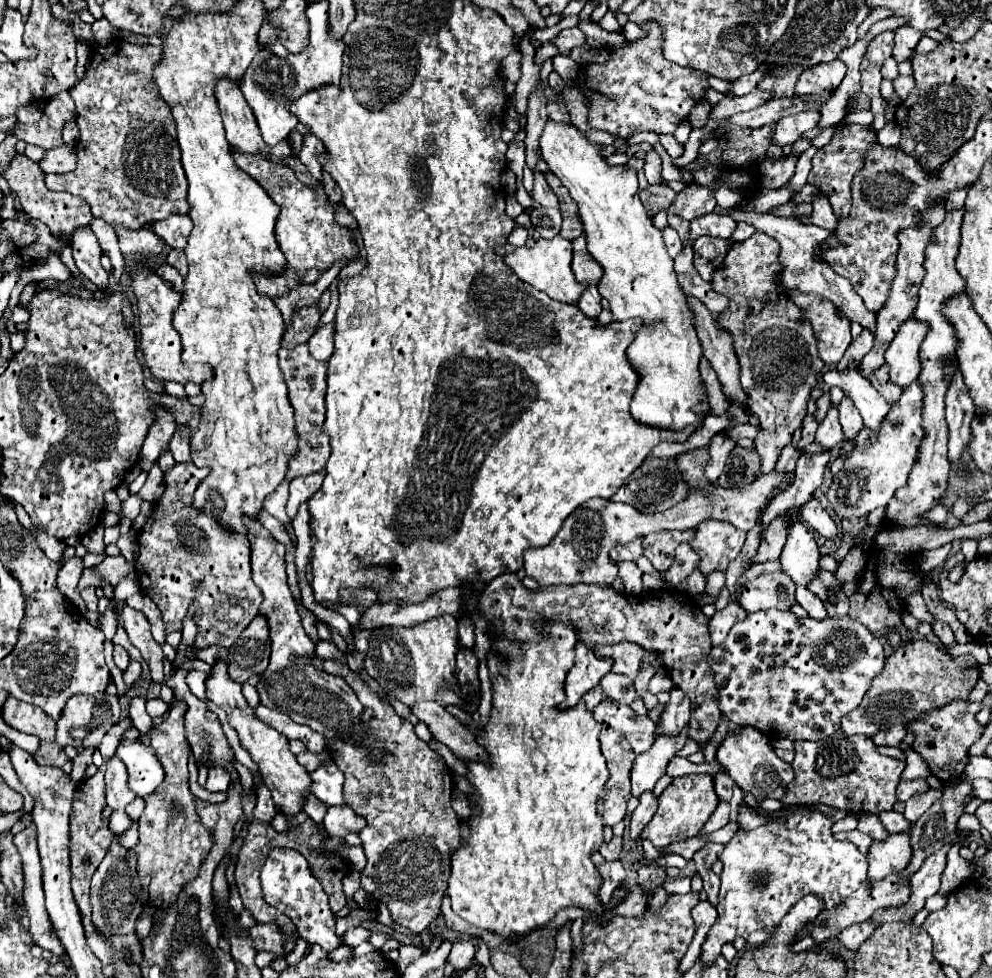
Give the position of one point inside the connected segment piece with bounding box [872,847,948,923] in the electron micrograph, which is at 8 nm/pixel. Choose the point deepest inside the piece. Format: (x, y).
(925, 883)

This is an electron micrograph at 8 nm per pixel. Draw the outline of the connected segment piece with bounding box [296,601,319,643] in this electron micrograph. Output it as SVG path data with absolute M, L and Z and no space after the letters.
M301 601L296 602L296 607L306 633L314 643L317 643L319 640L316 628L316 625L319 622L318 618L311 611L305 608Z

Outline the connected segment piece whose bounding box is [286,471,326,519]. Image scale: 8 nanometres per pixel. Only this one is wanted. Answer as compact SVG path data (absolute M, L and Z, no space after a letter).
M326 471L310 475L310 477L298 477L296 481L290 481L290 499L286 505L286 513L290 519L298 513L298 507L302 503L306 503L320 489L320 485L324 481L324 473Z

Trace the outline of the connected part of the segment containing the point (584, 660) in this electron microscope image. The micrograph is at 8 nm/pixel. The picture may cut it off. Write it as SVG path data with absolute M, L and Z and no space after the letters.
M576 643L574 651L576 651L574 667L566 675L566 701L558 705L558 709L578 705L584 693L594 689L602 681L602 677L612 671L610 659L598 659L594 651L584 643Z

